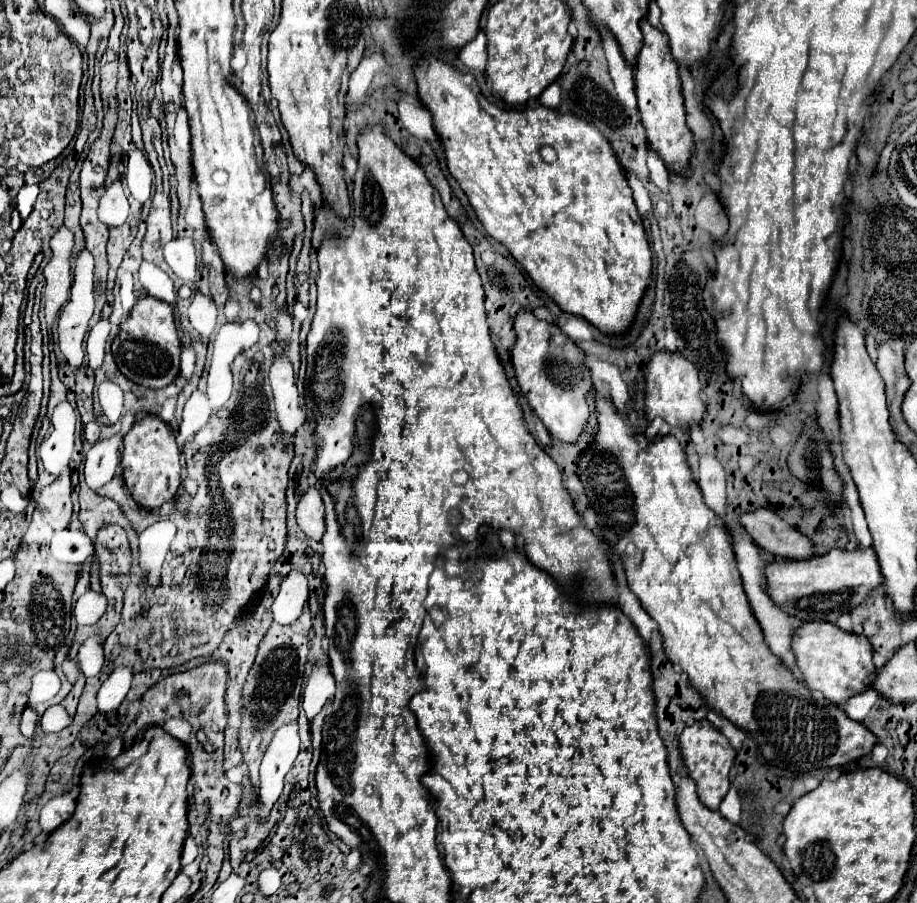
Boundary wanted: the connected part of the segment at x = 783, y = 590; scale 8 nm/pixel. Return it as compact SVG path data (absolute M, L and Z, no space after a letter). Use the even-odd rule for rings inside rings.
M873 547L855 551L831 549L825 555L817 555L807 561L771 563L765 569L771 601L787 615L795 615L805 621L835 621L853 607L859 607L869 599L875 587L883 583L877 553Z

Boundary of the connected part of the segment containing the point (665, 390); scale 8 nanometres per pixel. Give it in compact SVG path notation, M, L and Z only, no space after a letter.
M655 351L651 361L647 363L645 371L647 379L647 401L645 413L647 419L663 417L673 427L689 427L691 423L701 421L705 405L701 401L701 383L697 367L683 357L683 353L669 353L669 351Z

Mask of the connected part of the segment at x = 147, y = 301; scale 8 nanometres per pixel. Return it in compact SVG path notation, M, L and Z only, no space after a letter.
M153 297L139 299L129 317L121 323L119 335L113 339L111 351L119 371L133 383L149 389L161 389L169 385L179 373L181 355L181 339L177 333L171 305Z

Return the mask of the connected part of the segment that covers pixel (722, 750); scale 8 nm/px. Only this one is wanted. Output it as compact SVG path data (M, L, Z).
M701 719L683 729L679 737L679 751L689 777L697 785L697 795L701 803L709 809L717 809L729 791L729 769L735 761L735 749L727 741L727 737L721 735L707 719Z

